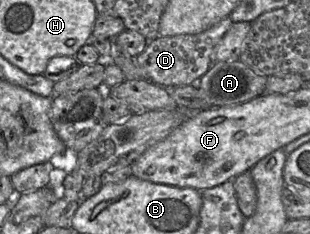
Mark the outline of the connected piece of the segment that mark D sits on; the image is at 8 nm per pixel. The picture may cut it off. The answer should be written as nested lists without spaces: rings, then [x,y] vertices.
[[[228,16],[198,34],[156,37],[148,42],[145,50],[136,57],[136,61],[146,72],[149,81],[167,89],[197,83],[213,65],[215,48],[232,23]]]

